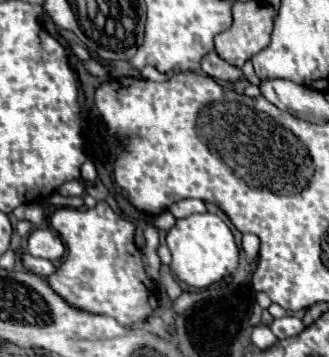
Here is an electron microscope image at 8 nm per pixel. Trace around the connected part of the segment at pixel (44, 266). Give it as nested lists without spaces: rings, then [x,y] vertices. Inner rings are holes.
[[[19,248],[19,254],[21,254],[23,264],[25,264],[25,268],[27,268],[29,272],[33,272],[33,274],[37,274],[37,276],[41,276],[41,278],[47,278],[47,276],[51,276],[51,272],[55,272],[53,262],[49,262],[49,260],[45,260],[45,258],[33,258],[33,256],[29,256],[27,252],[23,252],[23,248]]]

